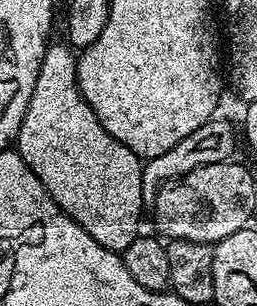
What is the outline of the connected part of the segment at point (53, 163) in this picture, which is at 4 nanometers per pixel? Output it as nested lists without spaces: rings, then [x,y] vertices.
[[[61,43],[46,45],[24,122],[20,122],[16,151],[68,218],[84,226],[100,246],[120,254],[140,234],[143,161],[100,126],[100,118],[78,89],[75,49]]]

